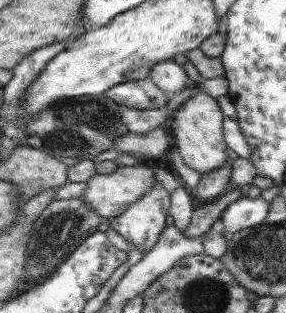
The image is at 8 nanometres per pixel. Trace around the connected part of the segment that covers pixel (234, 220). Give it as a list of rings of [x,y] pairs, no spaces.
[[[245,195],[232,202],[221,214],[217,228],[220,227],[224,232],[233,233],[238,229],[254,227],[265,222],[268,211],[269,202],[262,199],[261,196],[253,199]]]

